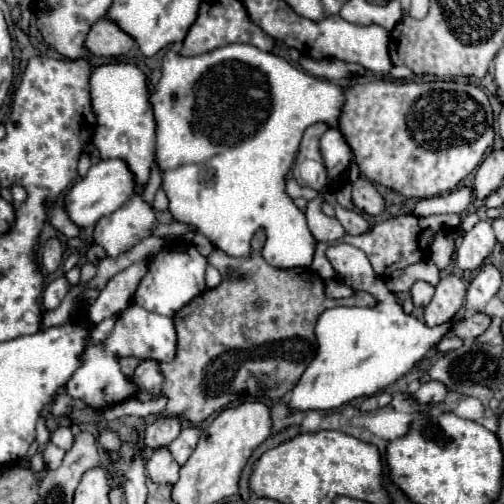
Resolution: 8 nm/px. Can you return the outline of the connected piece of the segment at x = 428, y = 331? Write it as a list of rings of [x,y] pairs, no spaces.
[[[330,245],[326,251],[336,271],[366,271],[366,291],[378,299],[376,307],[336,307],[326,309],[316,323],[318,355],[292,389],[288,409],[294,411],[330,411],[358,397],[372,397],[384,387],[406,375],[430,347],[438,345],[450,333],[450,323],[426,327],[416,317],[406,315],[398,303],[398,295],[386,289],[380,275],[374,275],[366,253],[348,245]]]

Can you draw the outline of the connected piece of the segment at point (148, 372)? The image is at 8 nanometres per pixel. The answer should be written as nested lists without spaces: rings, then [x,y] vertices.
[[[152,359],[142,361],[130,379],[138,383],[142,391],[150,391],[152,395],[156,395],[162,387],[162,373],[158,371],[158,361],[152,361]]]

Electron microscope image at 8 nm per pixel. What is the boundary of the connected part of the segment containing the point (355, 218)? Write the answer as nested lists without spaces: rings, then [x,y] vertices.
[[[340,205],[336,209],[336,219],[342,223],[342,227],[346,229],[348,235],[362,235],[362,233],[366,233],[370,229],[368,221],[360,213],[348,211],[348,209],[340,207]]]

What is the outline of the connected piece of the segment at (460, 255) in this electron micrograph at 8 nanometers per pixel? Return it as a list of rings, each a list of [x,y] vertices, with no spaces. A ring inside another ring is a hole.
[[[480,221],[474,229],[466,231],[458,249],[456,265],[462,271],[478,271],[496,245],[496,235],[488,221]]]

